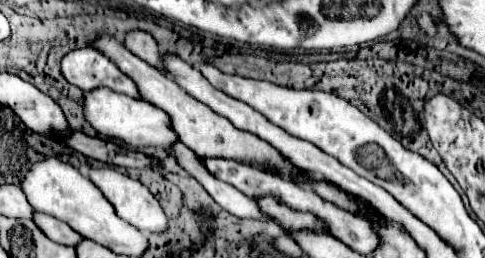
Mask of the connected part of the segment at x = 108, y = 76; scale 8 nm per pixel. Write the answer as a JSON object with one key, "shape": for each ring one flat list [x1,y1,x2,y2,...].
{"shape":[[94,47,74,49,62,59,62,75,68,83,80,87,82,91,94,91,98,87,108,87,116,93,124,93,134,99,142,99,134,81,118,69,102,51]]}

